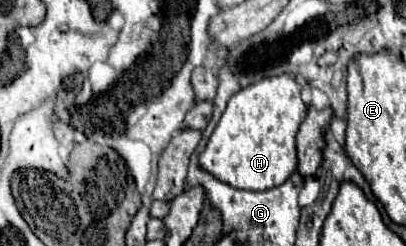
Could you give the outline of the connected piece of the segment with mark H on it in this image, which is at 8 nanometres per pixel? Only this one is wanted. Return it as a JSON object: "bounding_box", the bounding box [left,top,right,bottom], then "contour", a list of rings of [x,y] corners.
{"bounding_box":[199,74,307,190],"contour":[[[281,74],[273,78],[263,78],[257,84],[251,84],[231,96],[217,128],[213,130],[205,152],[199,156],[203,170],[211,172],[221,182],[227,182],[243,190],[269,190],[283,184],[297,170],[297,152],[295,136],[301,122],[307,118],[307,104],[301,100],[301,84],[291,74]]]}

